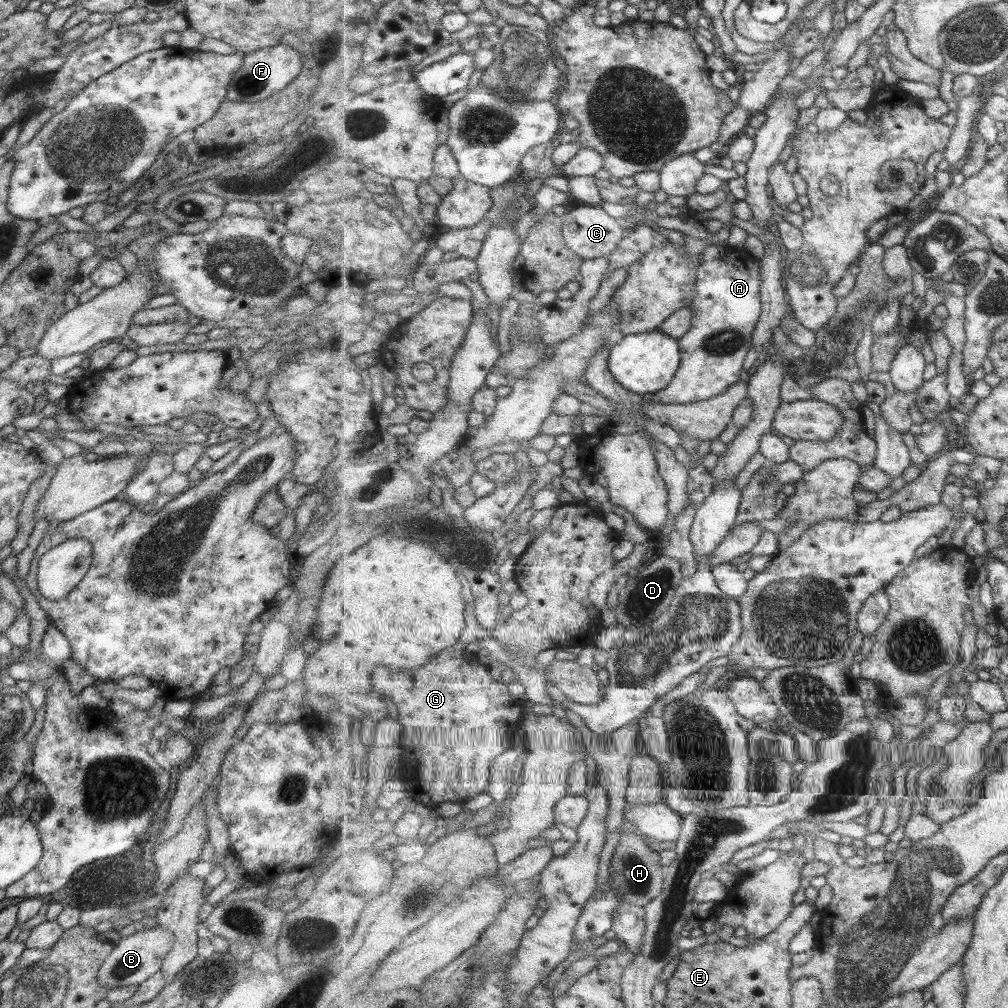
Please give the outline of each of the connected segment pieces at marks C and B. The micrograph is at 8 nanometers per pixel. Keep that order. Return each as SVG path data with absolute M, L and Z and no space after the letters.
M586 204L561 218L567 247L583 260L608 257L626 237L621 222L605 213L601 206Z
M161 925L152 928L140 928L126 937L123 937L115 945L111 952L103 959L97 972L97 981L107 990L127 985L138 985L160 971L161 963L165 955L172 947L174 936Z

